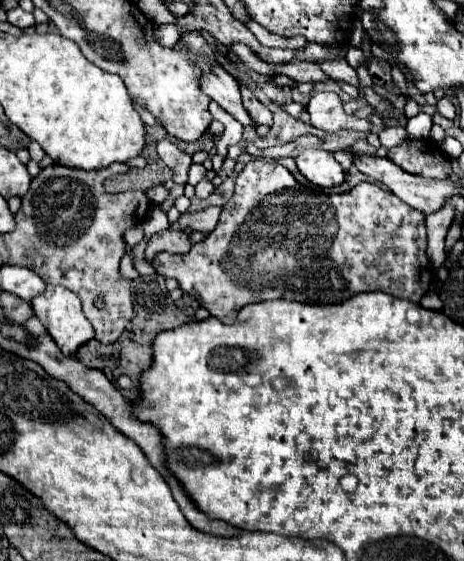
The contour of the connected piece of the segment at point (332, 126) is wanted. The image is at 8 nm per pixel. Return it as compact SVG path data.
M316 93L306 109L310 113L310 125L326 133L334 133L340 129L370 131L370 123L366 119L356 119L354 115L346 115L342 111L340 97L336 93Z

